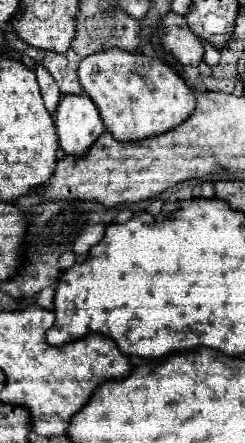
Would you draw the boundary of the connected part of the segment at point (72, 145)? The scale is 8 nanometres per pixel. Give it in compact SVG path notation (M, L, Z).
M63 95L55 111L55 127L67 155L83 155L105 131L97 105L87 95Z

